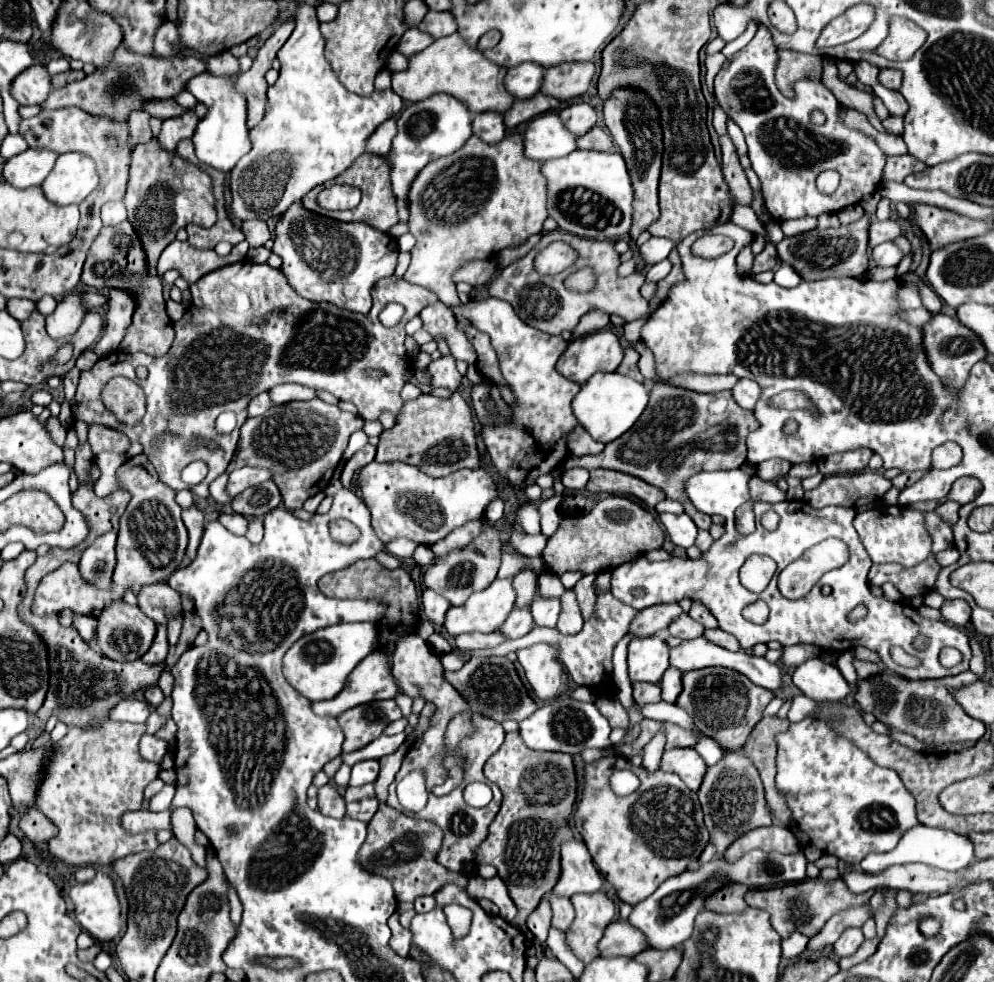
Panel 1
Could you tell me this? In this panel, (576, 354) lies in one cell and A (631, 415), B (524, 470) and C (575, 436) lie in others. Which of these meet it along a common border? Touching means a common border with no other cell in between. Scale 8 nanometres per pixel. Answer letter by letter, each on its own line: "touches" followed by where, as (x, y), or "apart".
A: touches (597, 373)
B: touches (560, 372)
C: apart

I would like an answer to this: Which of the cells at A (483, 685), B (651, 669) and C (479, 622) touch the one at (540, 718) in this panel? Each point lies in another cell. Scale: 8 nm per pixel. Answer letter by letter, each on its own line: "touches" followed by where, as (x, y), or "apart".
A: touches (530, 714)
B: apart
C: apart

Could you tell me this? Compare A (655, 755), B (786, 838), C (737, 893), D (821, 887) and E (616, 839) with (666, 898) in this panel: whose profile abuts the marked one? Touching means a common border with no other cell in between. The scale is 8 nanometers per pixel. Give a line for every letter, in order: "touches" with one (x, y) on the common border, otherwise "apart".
A: apart
B: touches (761, 850)
C: touches (724, 888)
D: touches (777, 885)
E: touches (660, 886)

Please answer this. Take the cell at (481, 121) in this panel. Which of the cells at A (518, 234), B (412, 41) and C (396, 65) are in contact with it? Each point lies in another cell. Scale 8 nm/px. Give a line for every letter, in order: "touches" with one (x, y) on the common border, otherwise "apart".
A: touches (490, 143)
B: apart
C: apart

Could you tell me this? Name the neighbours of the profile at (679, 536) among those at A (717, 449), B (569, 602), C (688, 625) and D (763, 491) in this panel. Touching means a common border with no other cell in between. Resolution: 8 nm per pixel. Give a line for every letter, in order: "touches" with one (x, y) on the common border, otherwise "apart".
A: touches (692, 519)
B: apart
C: apart
D: apart

